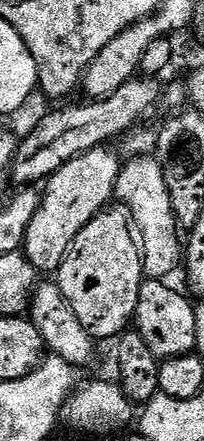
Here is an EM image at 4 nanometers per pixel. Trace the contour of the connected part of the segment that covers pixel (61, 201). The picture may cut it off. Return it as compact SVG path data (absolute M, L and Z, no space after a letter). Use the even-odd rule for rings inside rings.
M98 148L63 164L63 168L44 183L41 203L35 216L31 216L31 224L27 224L23 247L25 258L38 272L45 276L56 275L75 236L79 236L91 219L110 205L122 165L122 159L117 159L109 148Z

